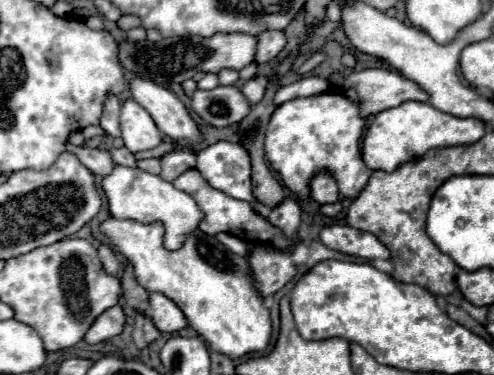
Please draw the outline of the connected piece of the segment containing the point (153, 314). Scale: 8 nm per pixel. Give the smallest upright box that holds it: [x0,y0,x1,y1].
[148,292,188,334]

